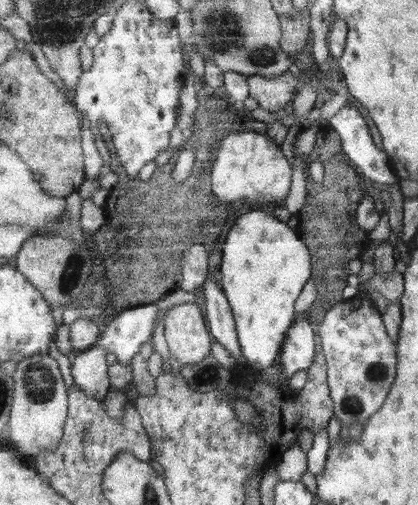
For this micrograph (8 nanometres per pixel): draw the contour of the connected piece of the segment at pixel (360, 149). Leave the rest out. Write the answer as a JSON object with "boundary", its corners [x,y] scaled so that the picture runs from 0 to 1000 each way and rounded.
{"boundary":[[[828,208],[787,236],[787,248],[813,267],[821,299],[864,347],[907,364],[952,362],[957,350],[935,331],[931,307],[897,291],[878,240],[878,228],[864,228],[861,214],[854,220]]]}

